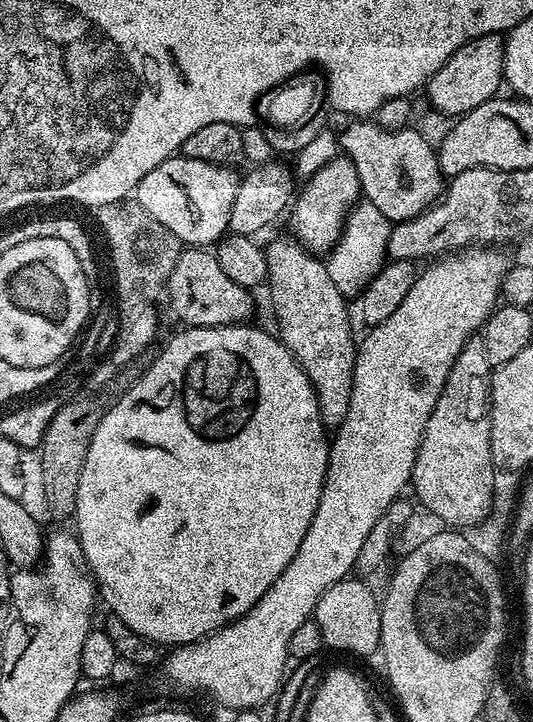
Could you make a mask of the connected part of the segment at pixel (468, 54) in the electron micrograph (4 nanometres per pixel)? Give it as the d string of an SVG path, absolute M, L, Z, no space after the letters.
M501 33L486 34L465 42L457 52L428 80L426 93L428 100L444 116L459 118L470 110L482 106L482 102L493 99L496 92L505 83L504 45L505 37Z

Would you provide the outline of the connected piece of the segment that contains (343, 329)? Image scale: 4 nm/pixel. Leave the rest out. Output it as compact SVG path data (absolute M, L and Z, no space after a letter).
M291 235L280 236L263 245L268 278L266 289L272 299L278 335L290 354L302 366L319 399L320 417L325 427L339 427L349 409L356 365L357 337L352 337L345 293L330 278L327 263Z

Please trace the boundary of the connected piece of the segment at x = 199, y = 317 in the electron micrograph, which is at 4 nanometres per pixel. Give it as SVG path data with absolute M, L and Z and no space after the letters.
M188 246L181 251L171 282L173 293L166 304L172 307L172 312L181 320L181 325L190 328L221 328L253 319L253 293L232 281L223 272L222 266L218 266L218 258L203 247Z

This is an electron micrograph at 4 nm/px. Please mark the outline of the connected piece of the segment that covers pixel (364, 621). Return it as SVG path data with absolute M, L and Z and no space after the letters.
M349 578L334 582L322 598L318 598L314 619L322 638L329 649L337 648L340 652L349 652L352 656L368 656L380 647L381 601L372 593L372 588L360 578Z

